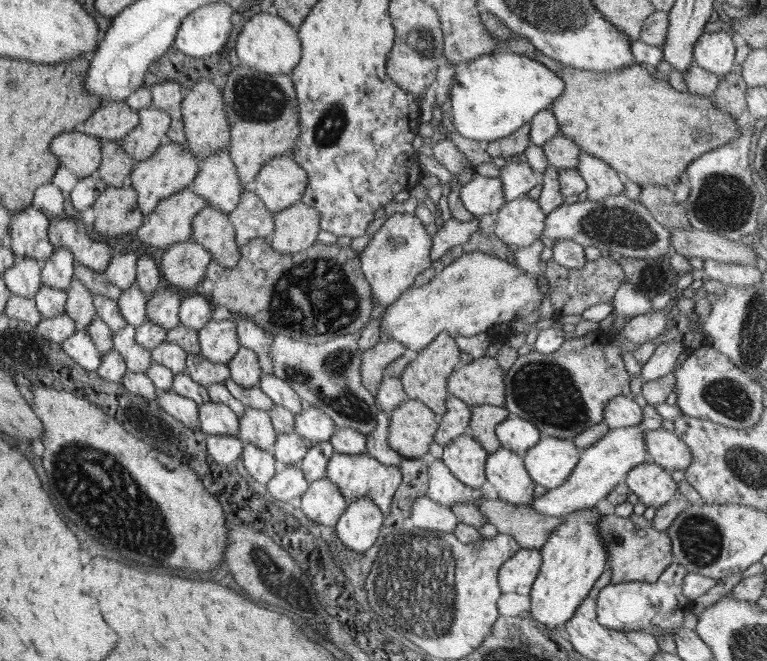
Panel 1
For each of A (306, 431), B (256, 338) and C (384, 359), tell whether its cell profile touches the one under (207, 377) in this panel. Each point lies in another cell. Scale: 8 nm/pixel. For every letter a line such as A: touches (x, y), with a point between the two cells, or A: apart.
A: apart
B: apart
C: apart

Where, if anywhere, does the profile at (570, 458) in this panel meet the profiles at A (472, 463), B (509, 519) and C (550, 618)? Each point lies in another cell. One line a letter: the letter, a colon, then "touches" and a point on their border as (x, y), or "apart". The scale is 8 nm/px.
A: apart
B: apart
C: apart

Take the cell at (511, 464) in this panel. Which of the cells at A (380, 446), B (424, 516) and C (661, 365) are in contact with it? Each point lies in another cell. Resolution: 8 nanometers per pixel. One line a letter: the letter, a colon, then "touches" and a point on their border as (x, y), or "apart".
A: apart
B: apart
C: apart

